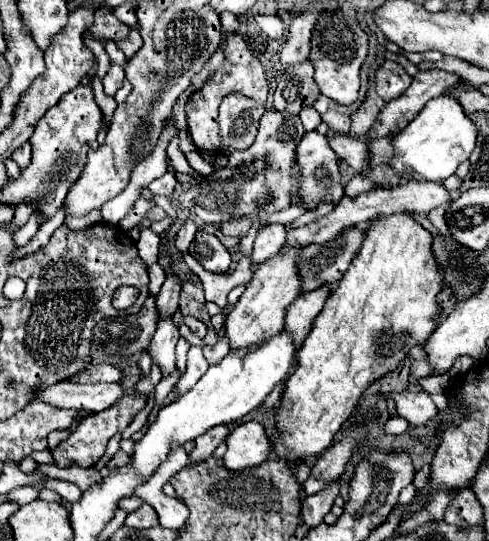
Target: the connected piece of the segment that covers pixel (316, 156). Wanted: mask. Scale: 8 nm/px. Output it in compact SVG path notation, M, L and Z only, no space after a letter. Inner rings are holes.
M306 132L296 146L296 164L298 164L298 198L300 204L314 212L320 202L338 202L342 198L344 186L340 182L340 168L338 168L338 156L328 146L328 138L318 132Z

